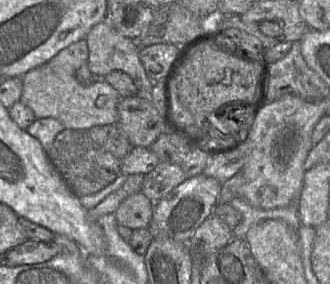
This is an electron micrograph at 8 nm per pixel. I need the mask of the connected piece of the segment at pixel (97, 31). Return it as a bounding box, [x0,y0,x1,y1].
[85,19,153,100]

